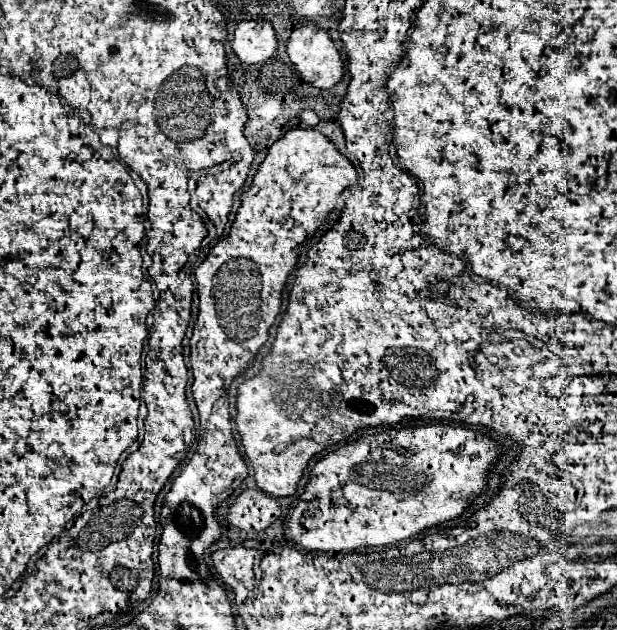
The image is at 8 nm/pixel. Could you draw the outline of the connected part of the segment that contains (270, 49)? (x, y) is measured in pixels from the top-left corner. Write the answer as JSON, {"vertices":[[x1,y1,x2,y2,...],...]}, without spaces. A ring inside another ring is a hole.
{"vertices":[[244,20,236,26,232,48,244,64,258,64,276,52,278,40,268,20]]}

